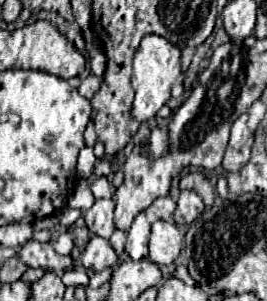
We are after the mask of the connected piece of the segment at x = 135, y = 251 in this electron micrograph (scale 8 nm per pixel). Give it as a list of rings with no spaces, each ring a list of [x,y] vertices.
[[[141,212],[135,220],[133,220],[133,226],[129,228],[127,232],[127,254],[133,258],[133,260],[141,260],[147,256],[147,242],[149,242],[149,220],[145,218],[145,212]]]

